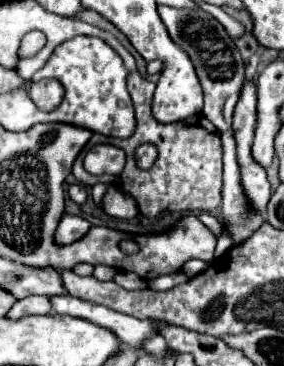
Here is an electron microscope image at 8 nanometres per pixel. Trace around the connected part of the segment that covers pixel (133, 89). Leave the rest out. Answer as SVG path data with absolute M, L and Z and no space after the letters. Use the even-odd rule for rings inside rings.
M137 70L131 71L127 77L127 91L131 95L137 119L137 131L127 139L111 139L107 135L93 135L89 143L81 149L73 163L73 175L83 185L95 185L95 183L109 183L117 181L125 193L129 193L137 205L139 213L147 217L155 217L161 211L215 211L221 205L221 187L223 187L223 145L221 135L213 125L207 121L207 127L203 127L201 119L199 123L193 121L181 121L181 123L169 123L163 125L157 119L151 117L151 95L153 95L155 83L144 78ZM95 143L113 143L115 147L121 147L127 153L127 165L119 177L113 175L85 175L83 171L83 157ZM143 143L153 143L157 147L157 159L151 169L139 169L135 163L135 149Z

